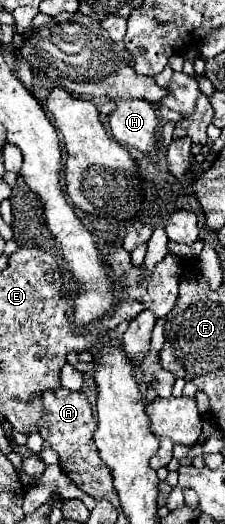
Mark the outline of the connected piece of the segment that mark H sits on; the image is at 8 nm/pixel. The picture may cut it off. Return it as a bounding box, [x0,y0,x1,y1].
[108,99,160,153]

